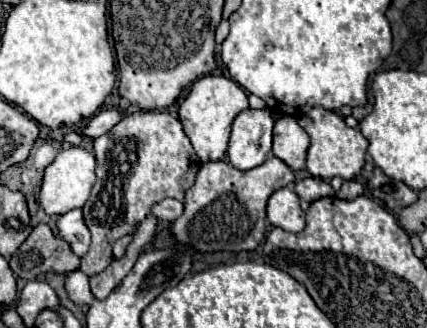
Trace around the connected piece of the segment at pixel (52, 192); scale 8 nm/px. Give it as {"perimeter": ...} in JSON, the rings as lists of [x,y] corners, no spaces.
{"perimeter":[[[65,147],[59,151],[59,155],[53,159],[53,163],[45,169],[43,175],[43,187],[39,193],[39,203],[45,209],[47,215],[63,215],[71,209],[83,207],[89,199],[93,181],[97,181],[95,175],[97,159],[93,153],[85,151],[83,147]]]}

